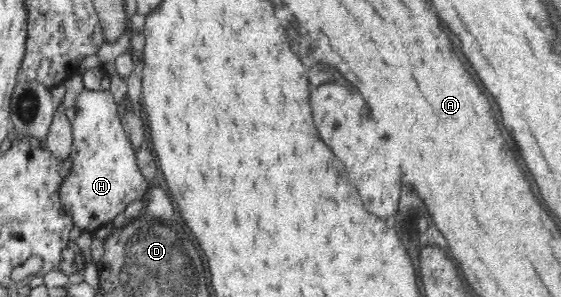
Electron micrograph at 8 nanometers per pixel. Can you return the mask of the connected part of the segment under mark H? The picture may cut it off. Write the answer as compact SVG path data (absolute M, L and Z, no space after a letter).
M84 88L76 99L75 118L71 122L73 172L63 182L61 201L81 232L95 233L124 212L127 204L143 200L151 188L140 171L136 150L117 114L117 103L110 91Z

